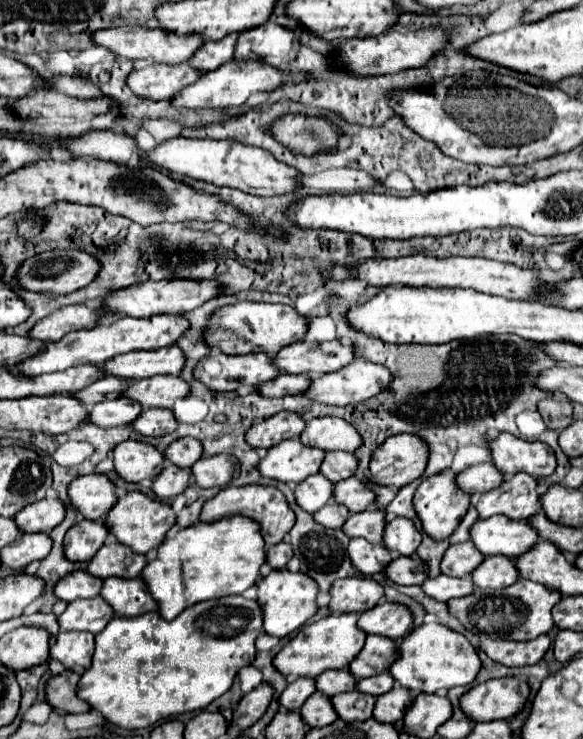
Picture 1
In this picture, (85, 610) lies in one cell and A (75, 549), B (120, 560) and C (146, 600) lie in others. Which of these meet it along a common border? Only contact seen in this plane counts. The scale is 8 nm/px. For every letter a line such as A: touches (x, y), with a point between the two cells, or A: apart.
A: apart
B: apart
C: touches (107, 604)

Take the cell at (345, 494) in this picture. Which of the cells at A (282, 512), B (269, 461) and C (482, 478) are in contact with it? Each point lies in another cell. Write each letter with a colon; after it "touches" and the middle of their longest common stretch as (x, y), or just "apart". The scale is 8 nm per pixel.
A: apart
B: apart
C: apart

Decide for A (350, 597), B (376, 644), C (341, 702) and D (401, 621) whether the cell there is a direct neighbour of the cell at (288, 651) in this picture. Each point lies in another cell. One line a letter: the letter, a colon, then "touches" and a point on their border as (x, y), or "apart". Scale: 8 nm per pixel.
A: touches (344, 612)
B: touches (357, 653)
C: apart
D: touches (358, 626)

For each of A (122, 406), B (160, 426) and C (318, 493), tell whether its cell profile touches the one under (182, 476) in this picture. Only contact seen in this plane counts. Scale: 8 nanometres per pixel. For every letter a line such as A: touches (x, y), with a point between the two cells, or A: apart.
A: apart
B: apart
C: apart

